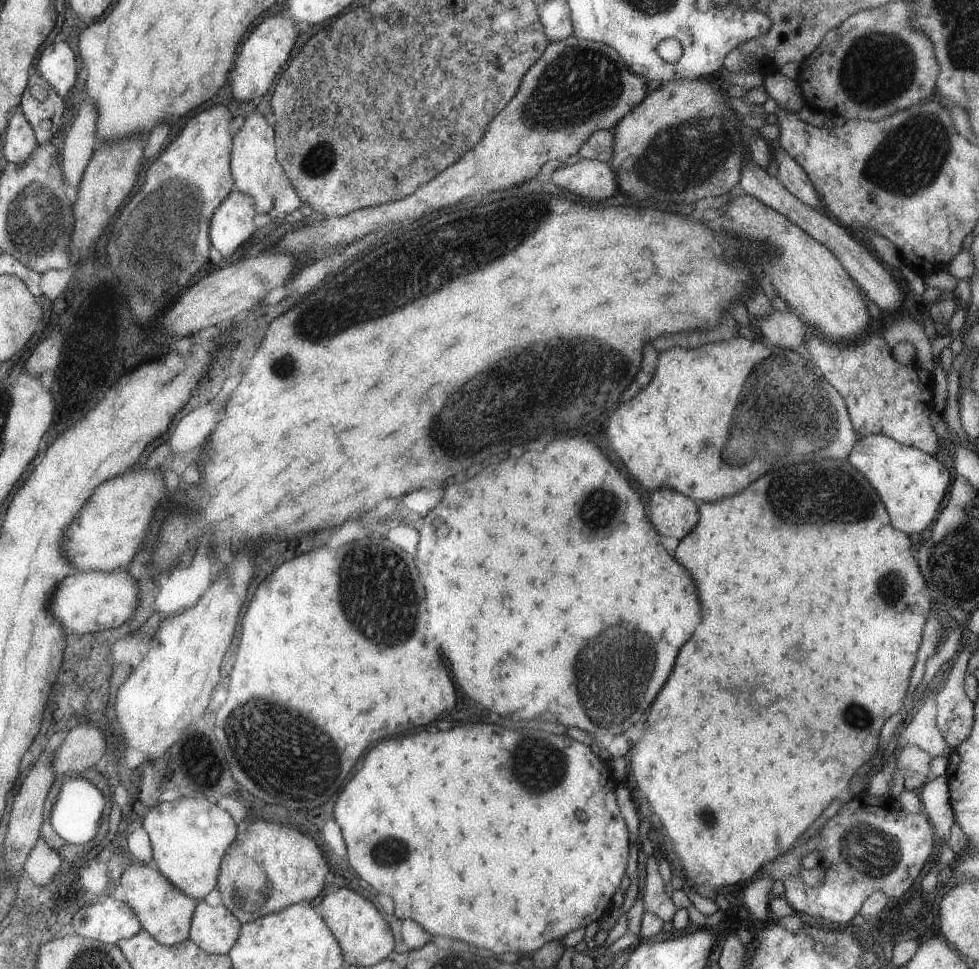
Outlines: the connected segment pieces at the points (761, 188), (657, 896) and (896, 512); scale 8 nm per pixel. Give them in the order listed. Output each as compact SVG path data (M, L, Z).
M749 155L742 161L741 182L739 189L744 193L754 196L760 202L766 203L766 206L777 210L786 215L794 224L797 224L805 230L812 238L825 244L842 263L842 266L848 271L848 274L863 288L868 297L874 301L879 308L889 313L901 313L900 304L902 304L902 294L898 284L892 278L892 274L882 266L876 256L872 256L846 227L840 226L830 218L830 214L811 206L805 205L796 195L793 195L777 177L772 177L766 169L763 169Z
M654 853L647 856L647 880L644 888L644 911L652 912L664 922L672 920L679 905L674 905L672 897L666 892L665 883L658 871L659 860Z
M884 435L860 437L850 453L850 464L858 468L877 490L896 530L907 535L926 530L950 486L950 472L931 454L916 447L900 444Z

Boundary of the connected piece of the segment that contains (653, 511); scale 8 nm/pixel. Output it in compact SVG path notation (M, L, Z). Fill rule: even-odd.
M660 488L649 493L650 520L662 536L682 540L690 534L699 521L699 504L676 489Z

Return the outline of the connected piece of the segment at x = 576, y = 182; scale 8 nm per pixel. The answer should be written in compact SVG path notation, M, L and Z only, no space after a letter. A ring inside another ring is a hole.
M580 159L572 166L562 166L551 175L554 184L586 201L606 200L619 190L617 178L610 163L594 159Z

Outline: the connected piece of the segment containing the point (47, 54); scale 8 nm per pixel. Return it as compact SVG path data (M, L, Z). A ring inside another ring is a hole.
M56 40L44 48L38 60L38 68L50 86L62 97L70 92L78 77L78 57L68 42Z

